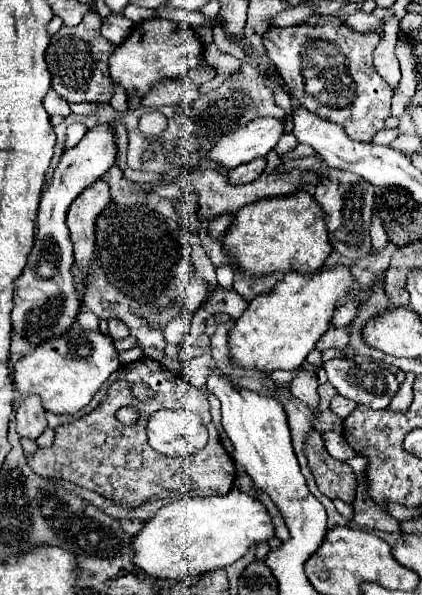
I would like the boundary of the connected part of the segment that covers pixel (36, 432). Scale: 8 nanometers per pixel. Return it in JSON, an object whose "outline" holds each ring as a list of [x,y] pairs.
{"outline":[[[28,394],[16,408],[16,432],[26,438],[38,438],[46,428],[46,410],[38,394]]]}

